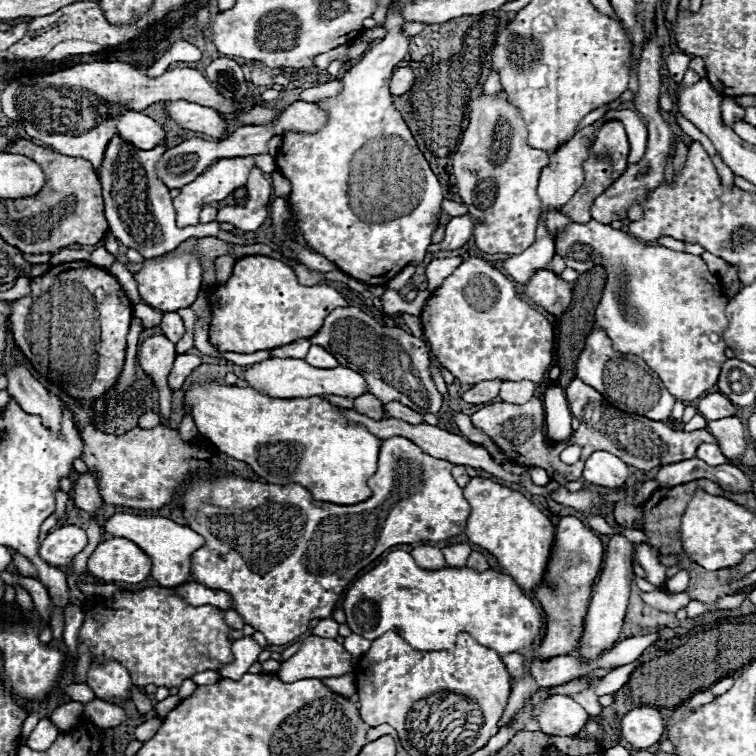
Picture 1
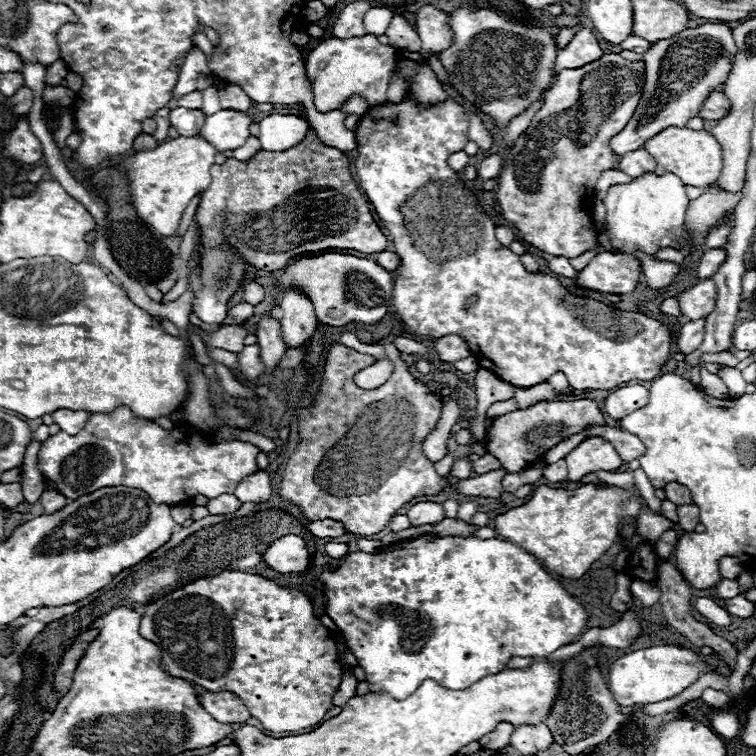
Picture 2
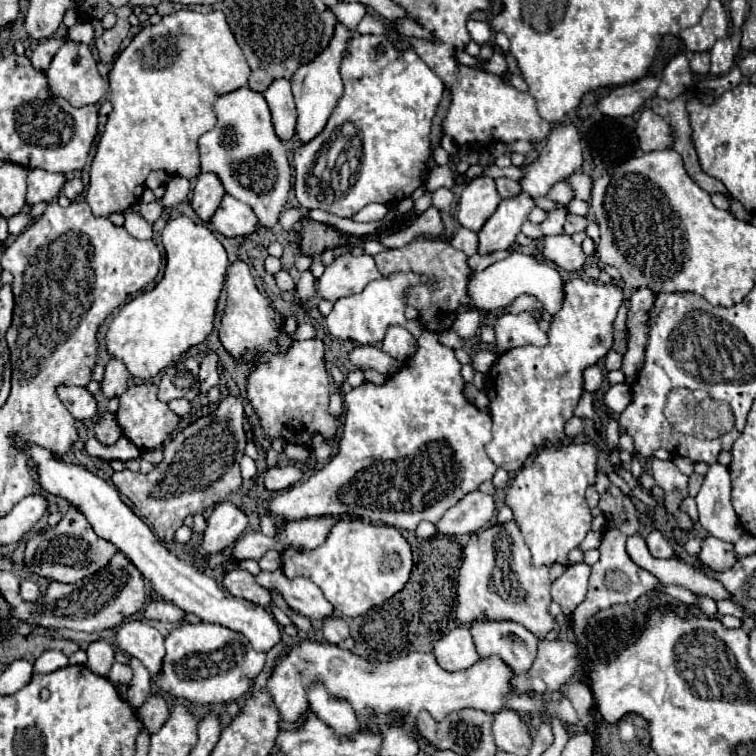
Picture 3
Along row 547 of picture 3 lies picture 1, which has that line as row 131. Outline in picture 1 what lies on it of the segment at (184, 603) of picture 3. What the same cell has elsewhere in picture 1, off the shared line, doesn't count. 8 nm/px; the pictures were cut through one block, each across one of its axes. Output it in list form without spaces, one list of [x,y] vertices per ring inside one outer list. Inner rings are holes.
[[[124,110],[116,118],[116,134],[140,150],[150,150],[164,138],[164,128],[142,112]]]

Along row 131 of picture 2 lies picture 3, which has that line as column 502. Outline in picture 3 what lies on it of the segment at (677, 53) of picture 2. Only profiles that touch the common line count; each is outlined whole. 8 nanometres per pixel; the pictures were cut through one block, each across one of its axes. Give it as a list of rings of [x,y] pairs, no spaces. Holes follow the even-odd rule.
[[[478,622],[478,624],[470,626],[470,632],[472,632],[474,644],[476,644],[476,652],[482,660],[490,658],[490,656],[500,656],[502,662],[512,670],[510,686],[514,692],[518,692],[520,696],[536,698],[536,700],[548,698],[546,696],[546,684],[542,682],[542,678],[532,678],[528,674],[534,660],[536,660],[538,644],[540,644],[540,640],[530,630],[526,630],[524,626],[514,624],[514,622]]]

